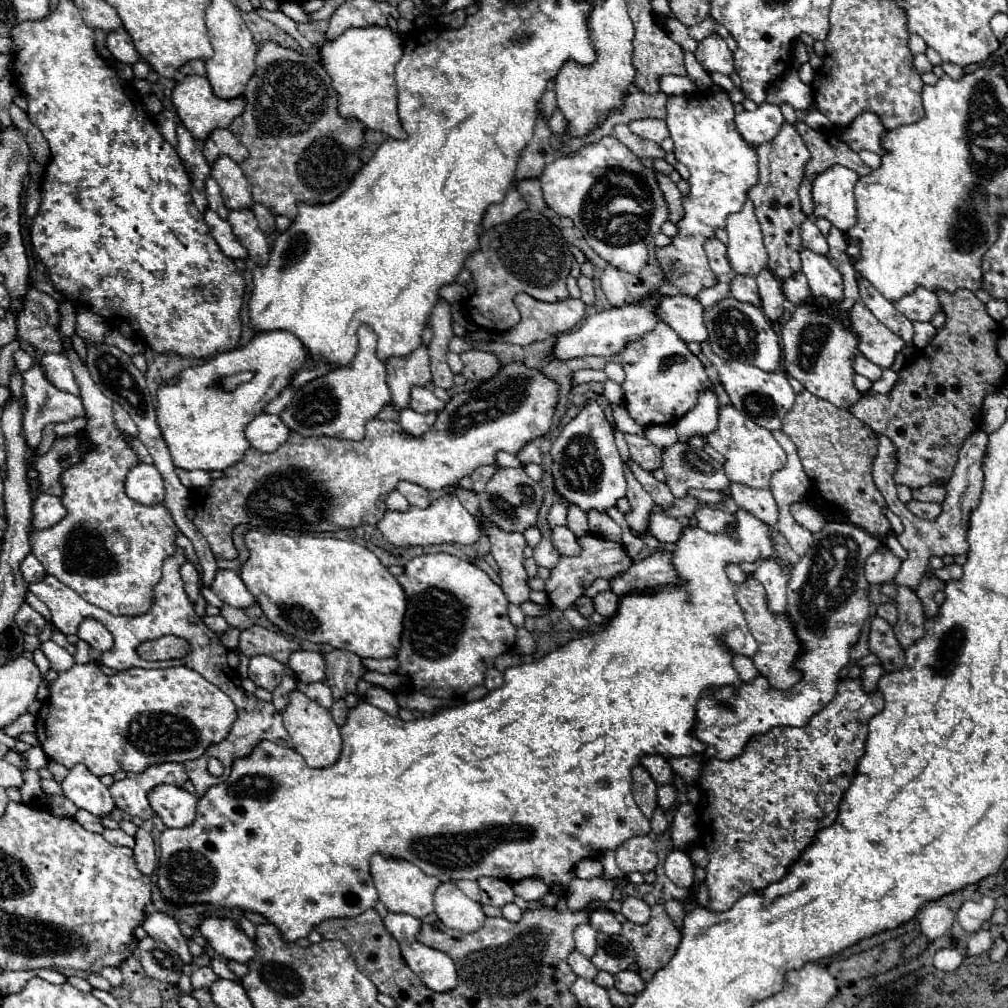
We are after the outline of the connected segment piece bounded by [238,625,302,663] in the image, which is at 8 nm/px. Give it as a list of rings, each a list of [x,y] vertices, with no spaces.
[[[260,625],[244,629],[242,635],[240,635],[240,645],[238,647],[246,657],[268,655],[268,657],[274,657],[280,663],[286,663],[290,653],[302,649],[296,641],[288,639],[286,635],[282,635],[278,631],[264,629]]]

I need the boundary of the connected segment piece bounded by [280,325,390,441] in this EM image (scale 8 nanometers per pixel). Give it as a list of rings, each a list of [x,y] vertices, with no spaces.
[[[362,325],[358,329],[358,353],[350,367],[332,369],[328,375],[312,379],[294,393],[292,405],[280,413],[282,423],[302,437],[336,437],[360,441],[366,421],[374,419],[390,403],[386,367],[376,357],[376,333]]]

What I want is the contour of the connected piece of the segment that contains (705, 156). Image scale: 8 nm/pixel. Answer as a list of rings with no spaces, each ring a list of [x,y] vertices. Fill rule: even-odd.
[[[726,91],[704,93],[702,97],[670,97],[666,125],[674,141],[674,157],[690,171],[690,195],[684,197],[684,219],[678,221],[678,235],[672,245],[658,247],[656,255],[664,269],[666,283],[674,285],[678,293],[696,297],[700,289],[716,283],[708,267],[704,241],[714,237],[714,229],[726,225],[726,217],[744,207],[746,193],[758,183],[758,153],[738,133],[734,121],[734,103]]]

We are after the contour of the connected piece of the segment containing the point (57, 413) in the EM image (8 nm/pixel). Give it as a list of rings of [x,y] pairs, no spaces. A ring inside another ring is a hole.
[[[34,365],[32,369],[22,373],[22,393],[24,393],[24,403],[26,403],[26,411],[24,411],[24,421],[22,421],[22,429],[24,429],[24,439],[26,445],[30,447],[30,451],[34,451],[40,445],[40,437],[42,437],[42,429],[46,423],[58,423],[58,421],[70,421],[74,417],[84,417],[84,407],[82,407],[82,399],[74,397],[70,393],[58,391],[54,389],[54,385],[50,385],[44,379],[44,373],[40,369],[40,365]]]

